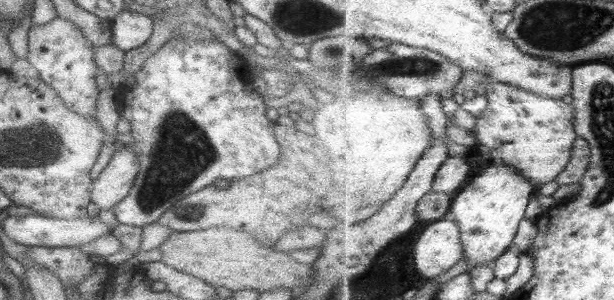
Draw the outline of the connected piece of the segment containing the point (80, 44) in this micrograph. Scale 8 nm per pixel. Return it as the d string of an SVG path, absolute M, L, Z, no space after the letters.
M55 16L42 25L31 23L27 37L28 52L25 59L38 71L39 79L58 93L59 100L67 110L87 120L95 120L95 102L99 90L95 86L94 76L98 67L93 59L93 45L85 39L81 30L72 21Z

